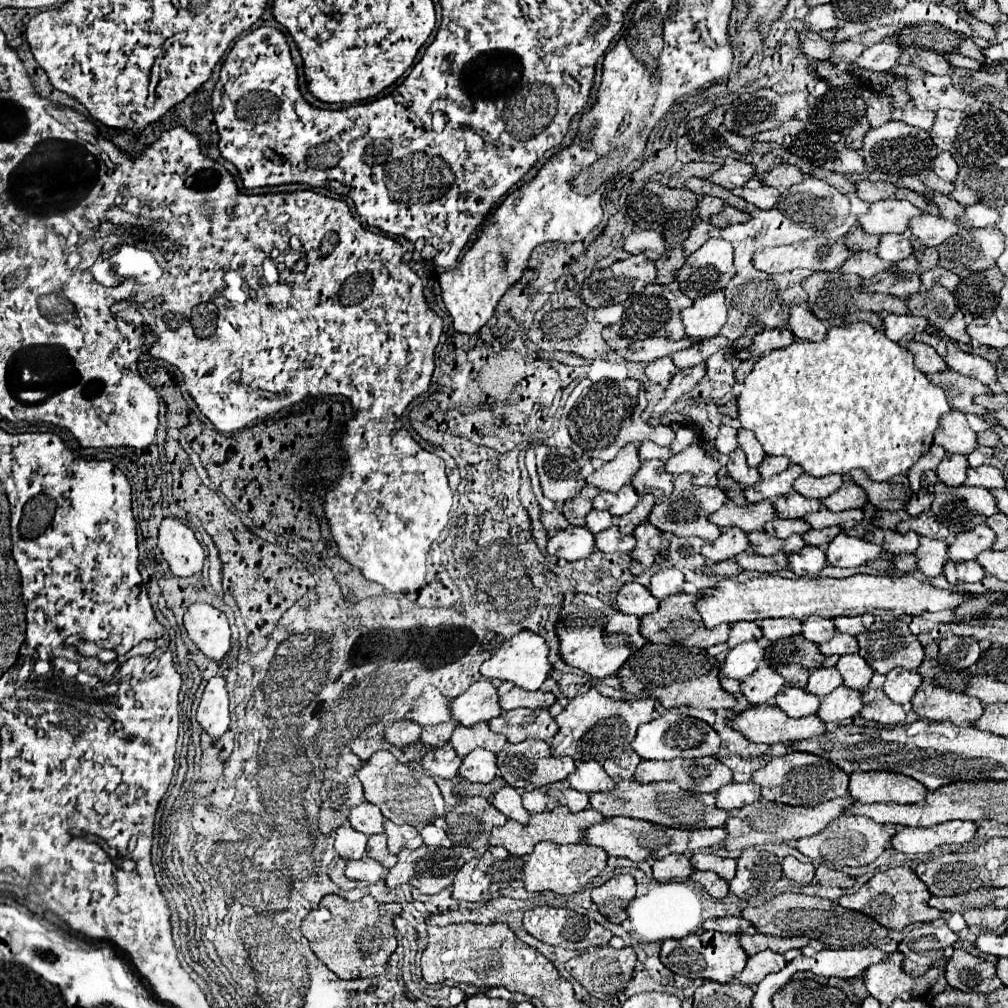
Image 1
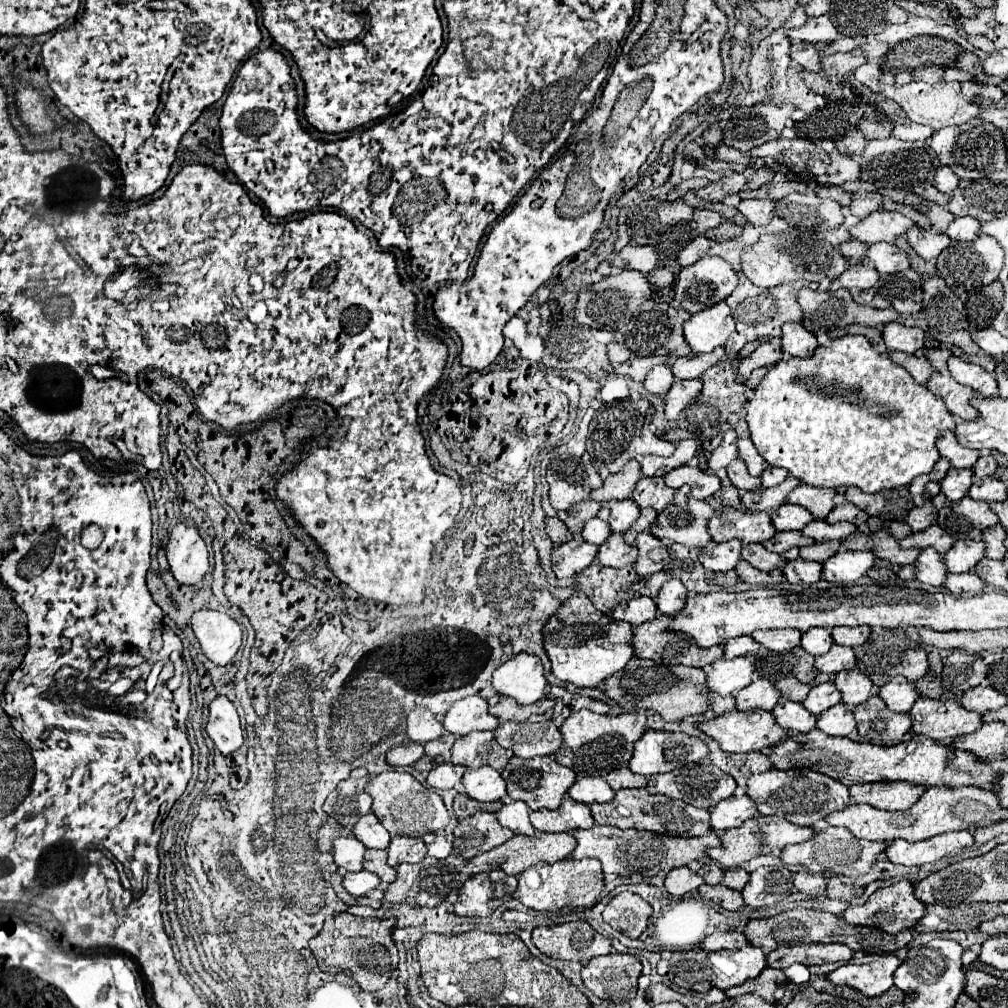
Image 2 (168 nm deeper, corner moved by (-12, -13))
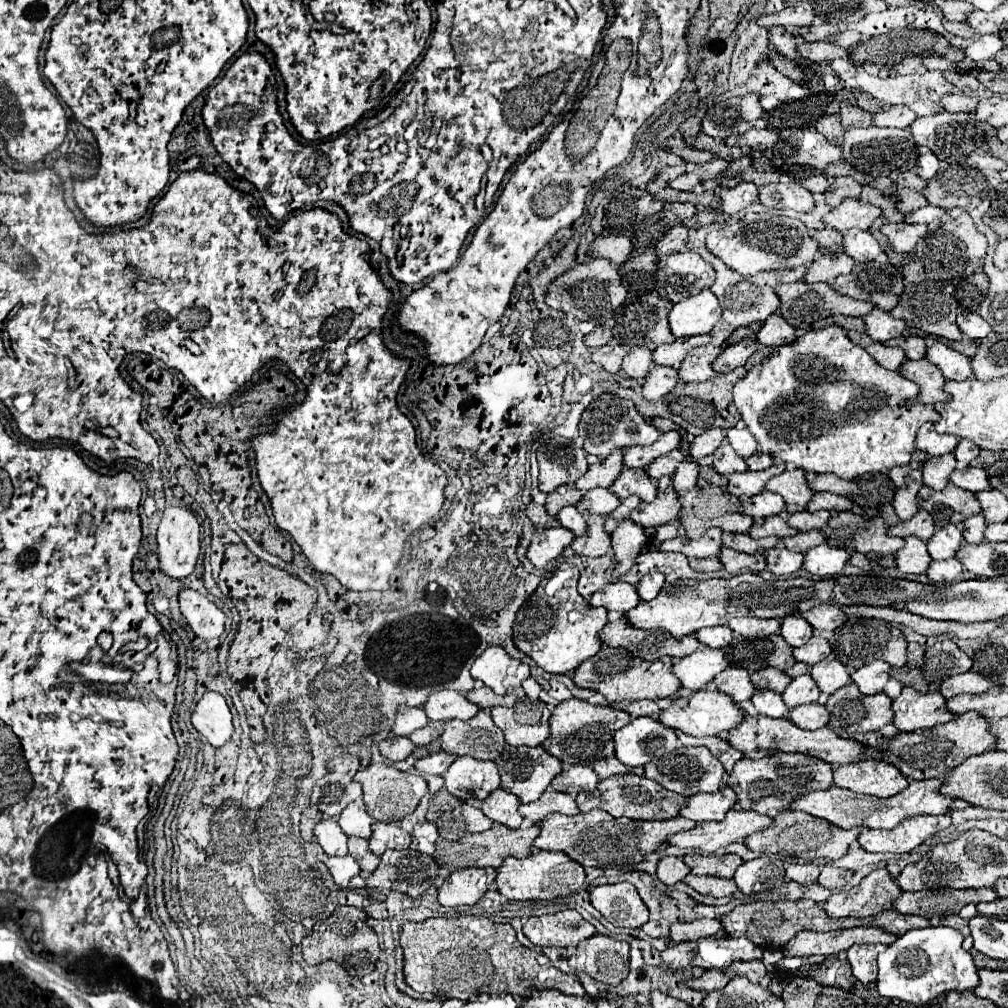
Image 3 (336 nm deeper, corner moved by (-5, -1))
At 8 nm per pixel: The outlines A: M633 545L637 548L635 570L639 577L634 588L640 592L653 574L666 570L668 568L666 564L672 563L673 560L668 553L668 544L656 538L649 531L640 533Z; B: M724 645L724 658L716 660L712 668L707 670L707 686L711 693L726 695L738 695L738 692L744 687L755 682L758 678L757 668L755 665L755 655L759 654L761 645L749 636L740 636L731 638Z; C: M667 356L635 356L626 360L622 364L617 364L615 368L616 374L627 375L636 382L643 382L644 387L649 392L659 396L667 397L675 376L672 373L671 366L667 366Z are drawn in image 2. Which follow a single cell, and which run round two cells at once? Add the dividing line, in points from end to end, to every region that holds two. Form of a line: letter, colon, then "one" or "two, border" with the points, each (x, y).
A: one
B: two, border (754, 657), (752, 655), (739, 655), (737, 657), (724, 658)
C: two, border (665, 365), (656, 364), (645, 375), (643, 381)

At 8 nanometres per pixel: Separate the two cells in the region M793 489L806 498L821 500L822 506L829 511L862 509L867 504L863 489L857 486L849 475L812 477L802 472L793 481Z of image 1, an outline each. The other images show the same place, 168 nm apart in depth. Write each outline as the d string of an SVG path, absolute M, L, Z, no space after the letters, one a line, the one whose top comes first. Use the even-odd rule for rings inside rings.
M802 472L793 481L793 489L806 498L821 500L835 493L841 487L841 482L843 482L843 476L838 474L812 477Z
M849 475L843 476L841 487L831 493L821 504L829 511L840 512L851 509L862 509L867 504L867 498L861 487L857 486Z

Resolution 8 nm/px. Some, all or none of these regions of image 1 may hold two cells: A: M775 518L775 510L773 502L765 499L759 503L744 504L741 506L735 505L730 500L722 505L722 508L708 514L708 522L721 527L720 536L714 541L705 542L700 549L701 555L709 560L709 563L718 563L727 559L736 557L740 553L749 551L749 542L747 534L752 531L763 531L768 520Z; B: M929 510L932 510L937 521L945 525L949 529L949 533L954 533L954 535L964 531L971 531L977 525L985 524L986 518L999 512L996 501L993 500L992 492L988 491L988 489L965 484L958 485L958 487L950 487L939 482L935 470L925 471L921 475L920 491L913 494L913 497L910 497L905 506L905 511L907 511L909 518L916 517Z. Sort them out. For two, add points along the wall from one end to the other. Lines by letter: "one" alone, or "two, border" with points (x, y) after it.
A: two, border (721, 528), (735, 526), (747, 533)
B: two, border (939, 482), (933, 487), (931, 509)

